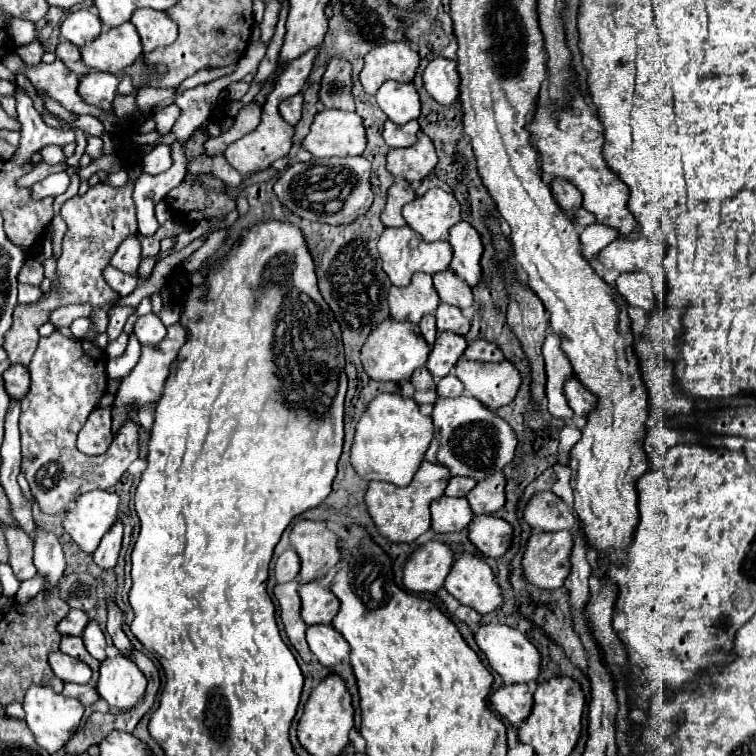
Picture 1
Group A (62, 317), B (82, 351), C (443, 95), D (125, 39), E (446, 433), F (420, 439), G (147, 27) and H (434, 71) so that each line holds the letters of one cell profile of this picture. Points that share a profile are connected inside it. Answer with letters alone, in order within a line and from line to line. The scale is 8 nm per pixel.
A
B
C H
D
E
F
G

